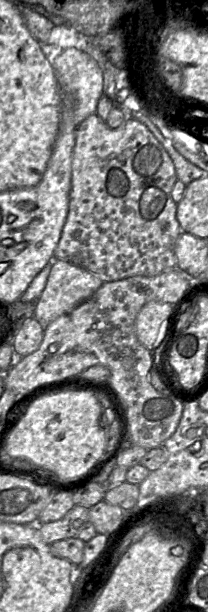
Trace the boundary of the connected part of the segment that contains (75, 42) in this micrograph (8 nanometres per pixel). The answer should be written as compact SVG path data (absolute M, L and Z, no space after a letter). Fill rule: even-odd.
M55 25L48 40L39 43L39 45L51 64L59 54L68 48L76 48L85 52L88 40L88 36L78 32L73 27Z

